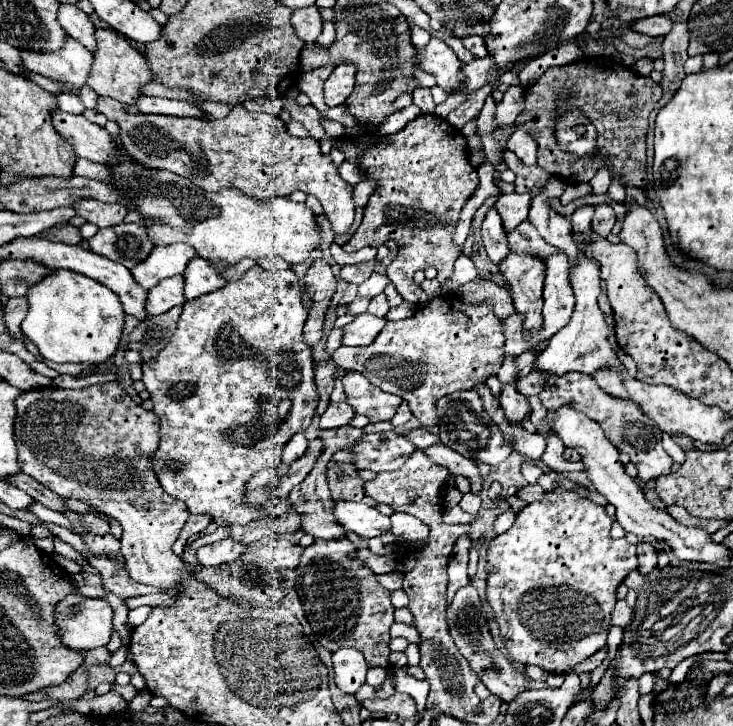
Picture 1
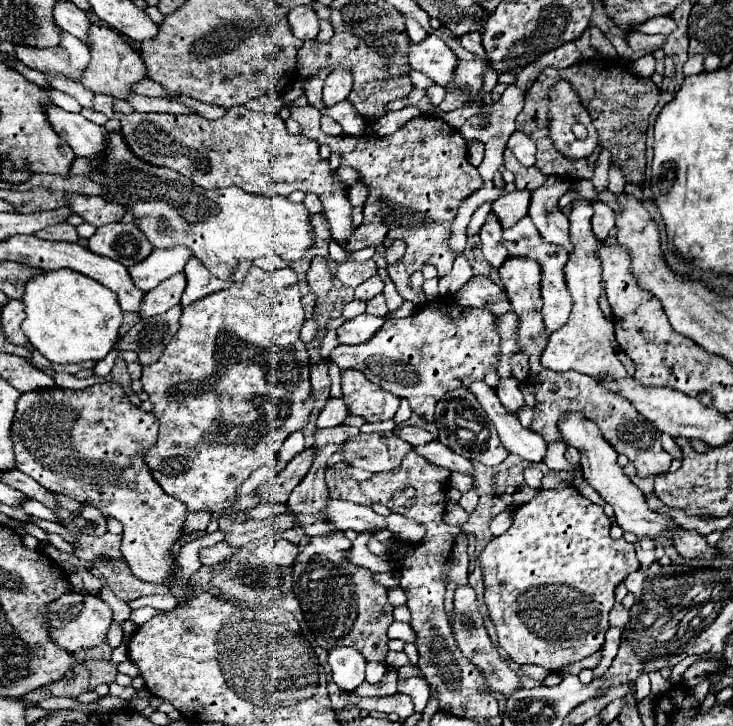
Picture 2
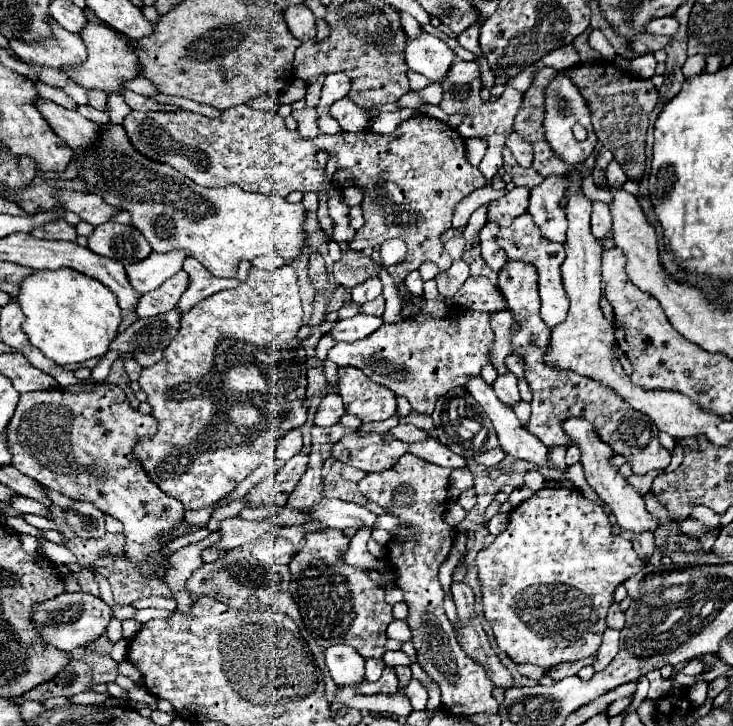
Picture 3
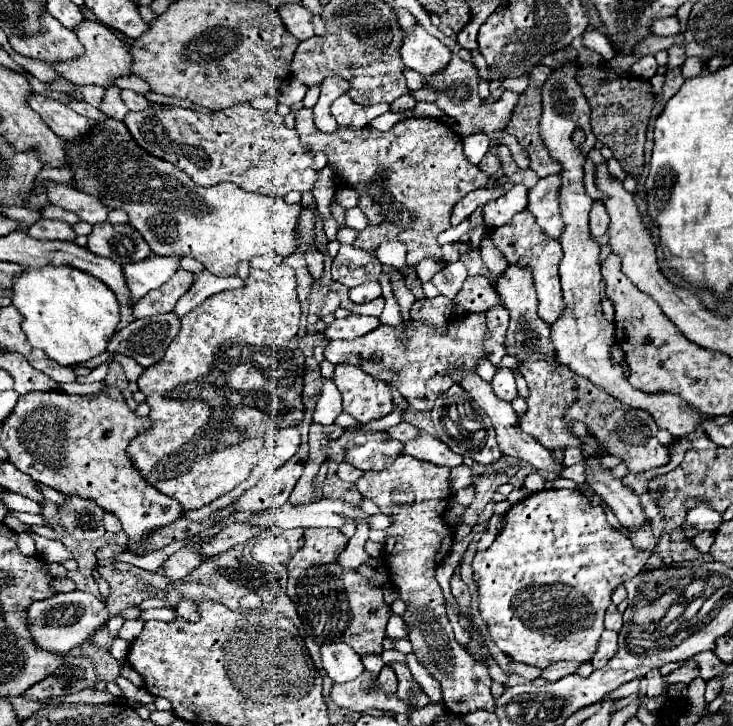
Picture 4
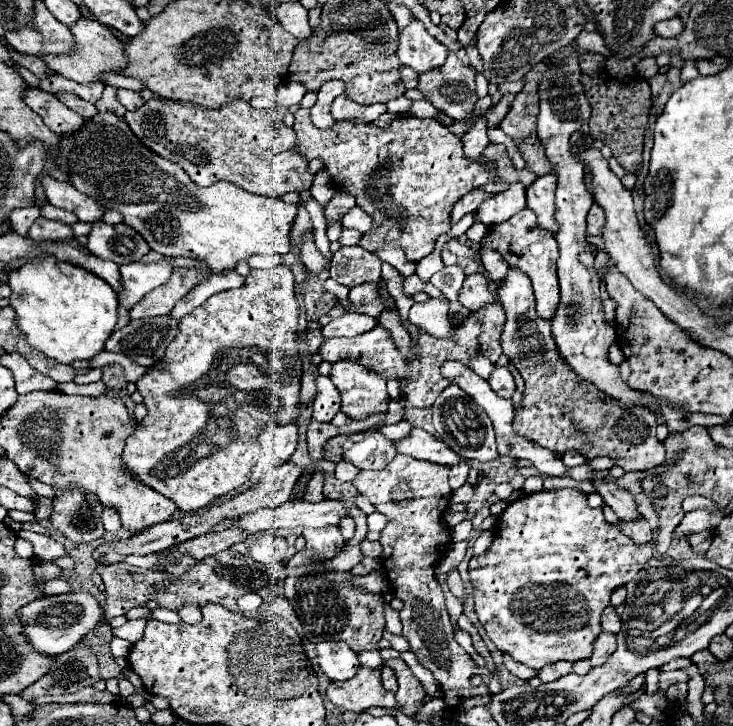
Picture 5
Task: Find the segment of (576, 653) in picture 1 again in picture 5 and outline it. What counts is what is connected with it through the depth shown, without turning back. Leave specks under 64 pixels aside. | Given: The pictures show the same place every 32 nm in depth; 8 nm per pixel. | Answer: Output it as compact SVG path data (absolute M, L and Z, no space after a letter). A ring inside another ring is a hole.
M542 490L542 492L536 492L536 494L528 494L516 502L512 502L504 514L500 516L500 522L498 522L498 530L496 530L496 536L494 536L494 542L492 546L484 552L484 554L478 554L470 560L470 580L474 584L474 600L476 600L476 614L480 618L480 622L484 624L490 640L496 644L498 650L502 650L504 654L510 654L514 660L530 666L530 668L544 668L552 662L558 662L558 660L568 660L568 662L576 662L576 660L584 660L584 658L590 658L592 652L594 652L594 640L600 636L602 632L602 626L600 626L600 616L604 612L606 606L610 606L610 594L630 582L644 566L646 562L652 558L654 554L654 548L650 544L644 544L644 546L636 546L626 534L622 534L618 530L618 526L614 524L608 524L604 514L602 514L602 508L590 508L588 506L588 500L586 500L586 494L582 490ZM510 578L564 578L562 582L556 582L556 584L528 584L528 586L518 586L518 588L512 588L512 582Z

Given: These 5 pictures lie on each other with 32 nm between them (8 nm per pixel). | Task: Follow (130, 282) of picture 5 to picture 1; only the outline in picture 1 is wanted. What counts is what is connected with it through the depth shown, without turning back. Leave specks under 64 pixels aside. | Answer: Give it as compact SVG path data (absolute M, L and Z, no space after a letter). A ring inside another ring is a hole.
M168 244L168 246L154 246L150 256L132 268L132 276L140 282L142 288L150 290L160 280L182 274L188 262L196 256L192 246L188 244Z

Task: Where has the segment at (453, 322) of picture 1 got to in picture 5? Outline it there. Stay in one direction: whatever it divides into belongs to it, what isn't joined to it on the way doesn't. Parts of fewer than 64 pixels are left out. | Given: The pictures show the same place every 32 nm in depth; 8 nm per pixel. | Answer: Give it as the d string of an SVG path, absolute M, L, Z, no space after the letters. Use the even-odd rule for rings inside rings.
M468 316L464 322L452 326L450 338L436 338L428 334L426 330L418 328L418 336L412 338L412 352L408 356L402 356L402 352L396 348L392 334L384 326L376 326L372 332L366 332L364 336L356 336L352 340L344 338L326 338L320 346L320 354L328 362L340 362L340 360L352 360L360 362L364 368L380 374L382 378L396 378L400 382L400 392L408 398L408 402L416 408L432 406L436 396L450 386L450 380L440 374L440 368L446 360L458 360L462 364L470 364L470 358L480 354L480 342L478 336L482 334L482 324L478 318Z

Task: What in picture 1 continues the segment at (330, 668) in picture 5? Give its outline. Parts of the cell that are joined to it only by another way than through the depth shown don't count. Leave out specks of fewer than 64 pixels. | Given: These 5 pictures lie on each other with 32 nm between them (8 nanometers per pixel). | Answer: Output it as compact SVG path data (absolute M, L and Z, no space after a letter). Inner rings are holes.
M342 648L340 652L332 654L332 662L334 662L336 686L346 694L356 694L360 686L366 682L366 672L368 672L368 664L362 652L356 652L352 648Z

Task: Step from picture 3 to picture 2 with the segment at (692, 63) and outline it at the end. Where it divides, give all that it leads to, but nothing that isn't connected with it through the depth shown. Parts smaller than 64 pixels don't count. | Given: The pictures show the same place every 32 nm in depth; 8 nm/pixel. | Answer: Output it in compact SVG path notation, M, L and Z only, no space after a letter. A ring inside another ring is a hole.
M690 56L684 64L684 74L698 74L704 70L704 56Z

